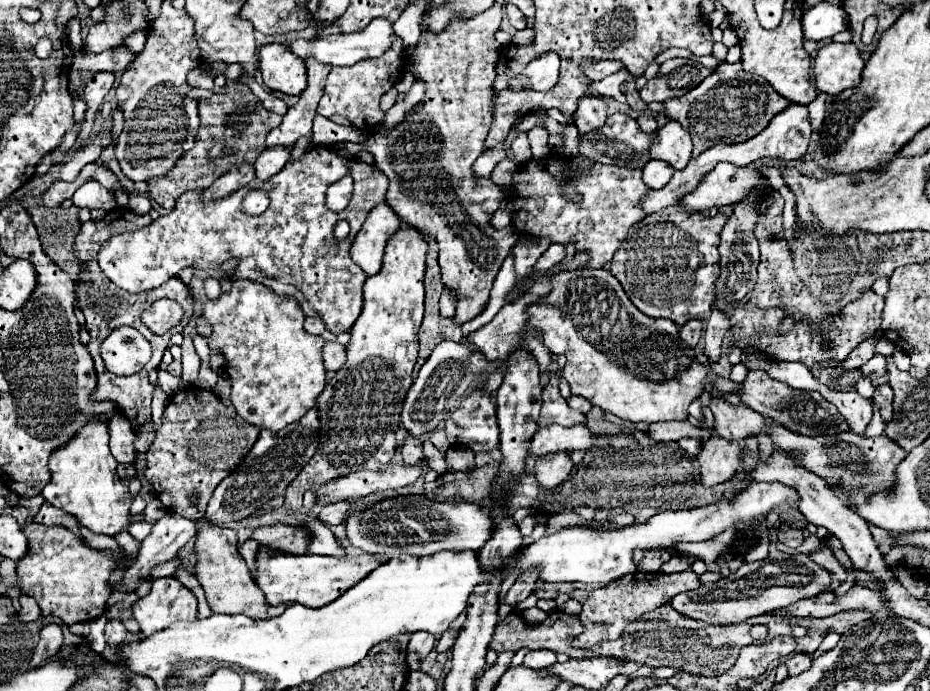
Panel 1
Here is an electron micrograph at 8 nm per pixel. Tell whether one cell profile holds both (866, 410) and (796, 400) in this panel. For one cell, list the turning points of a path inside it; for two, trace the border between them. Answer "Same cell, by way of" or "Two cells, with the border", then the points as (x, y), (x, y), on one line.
Two cells, with the border (822, 394), (828, 401), (830, 401), (830, 403), (833, 403), (838, 408), (838, 411), (846, 418), (847, 424), (850, 426), (850, 430)

